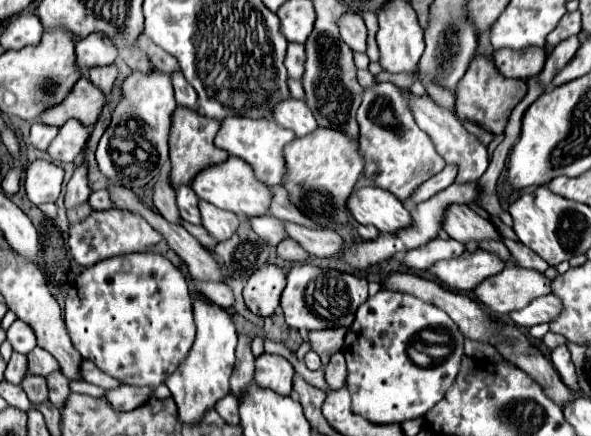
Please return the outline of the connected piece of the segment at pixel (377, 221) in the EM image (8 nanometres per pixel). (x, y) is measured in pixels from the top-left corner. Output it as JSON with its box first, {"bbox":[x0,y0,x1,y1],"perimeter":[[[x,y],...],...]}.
{"bbox":[346,187,412,233],"perimeter":[[[380,187],[356,189],[348,197],[346,207],[360,225],[374,225],[382,233],[396,233],[412,223],[412,217],[402,201]]]}

